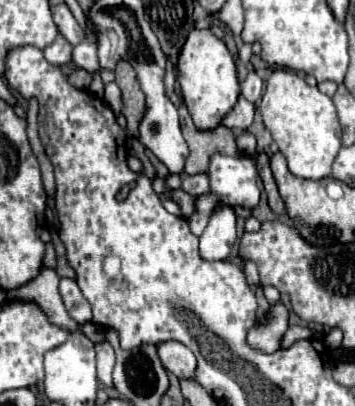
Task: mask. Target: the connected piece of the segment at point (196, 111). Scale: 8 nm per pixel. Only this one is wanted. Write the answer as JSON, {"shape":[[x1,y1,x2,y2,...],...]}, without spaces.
{"shape":[[192,30,178,60,178,80,182,86,184,102,190,108,198,128,216,128,230,112,240,96,236,64,226,44,212,34,212,30]]}

